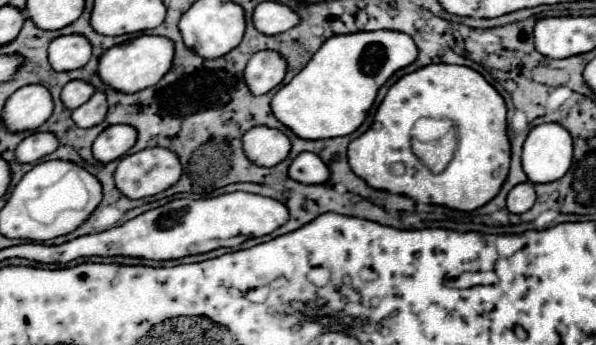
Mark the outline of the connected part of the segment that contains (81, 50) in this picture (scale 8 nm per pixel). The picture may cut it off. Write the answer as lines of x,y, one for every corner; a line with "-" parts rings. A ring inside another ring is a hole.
63,35
49,45
49,59
55,71
79,69
91,59
91,53
91,41
85,35

